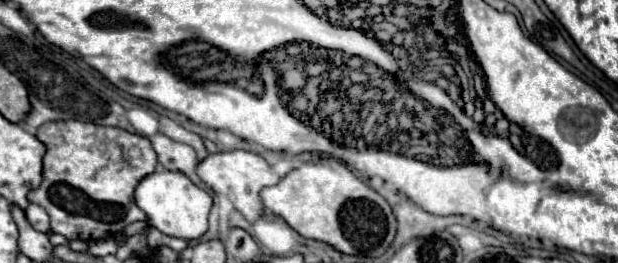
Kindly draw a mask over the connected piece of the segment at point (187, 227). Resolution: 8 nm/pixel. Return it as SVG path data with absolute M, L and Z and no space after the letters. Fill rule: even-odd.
M153 171L135 187L135 203L147 215L147 223L165 235L179 239L197 239L207 231L207 215L211 211L211 195L199 189L189 177L179 171Z

